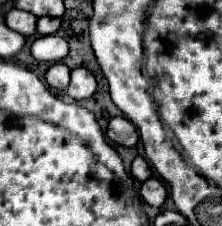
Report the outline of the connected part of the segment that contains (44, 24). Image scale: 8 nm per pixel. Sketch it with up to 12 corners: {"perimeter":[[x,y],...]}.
{"perimeter":[[43,16],[37,20],[37,34],[55,34],[61,18]]}

